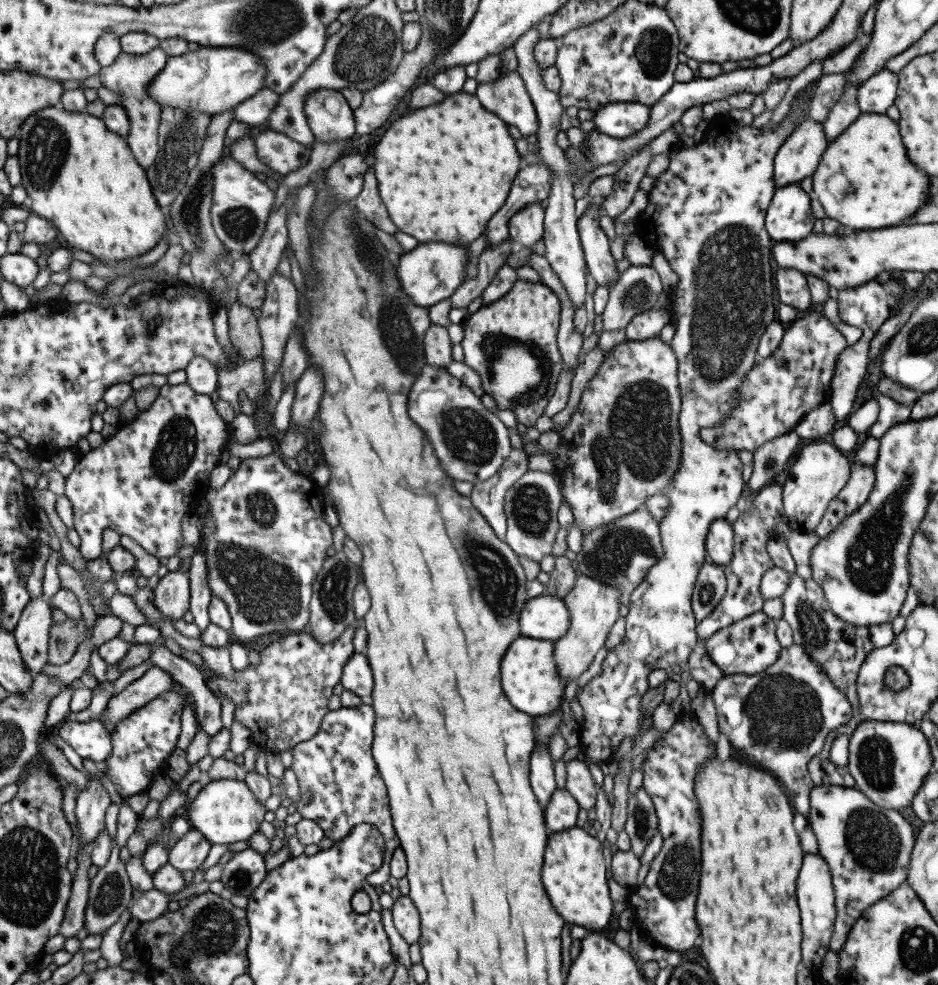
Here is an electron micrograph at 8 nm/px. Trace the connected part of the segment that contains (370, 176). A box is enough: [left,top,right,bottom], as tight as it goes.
[352,165,397,236]

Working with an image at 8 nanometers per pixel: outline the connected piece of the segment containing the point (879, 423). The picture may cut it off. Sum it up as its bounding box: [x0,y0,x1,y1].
[868,391,910,439]

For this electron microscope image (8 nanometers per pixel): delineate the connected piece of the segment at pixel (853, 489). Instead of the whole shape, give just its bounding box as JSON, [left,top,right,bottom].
[813,462,874,538]

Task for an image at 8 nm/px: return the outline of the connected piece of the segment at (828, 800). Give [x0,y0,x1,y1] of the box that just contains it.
[808,785,914,954]

